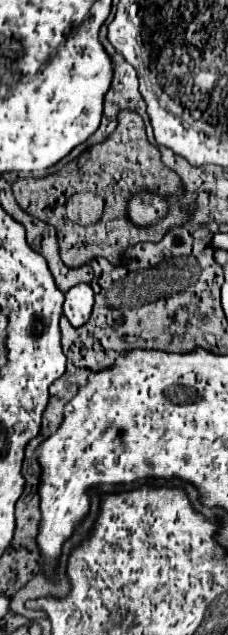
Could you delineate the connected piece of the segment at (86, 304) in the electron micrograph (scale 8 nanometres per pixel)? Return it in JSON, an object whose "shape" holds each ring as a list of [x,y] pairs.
{"shape":[[[85,282],[69,288],[65,292],[65,302],[63,302],[63,314],[69,318],[73,326],[81,326],[87,322],[89,314],[93,308],[93,288]]]}

